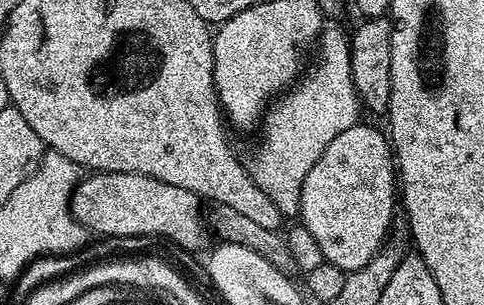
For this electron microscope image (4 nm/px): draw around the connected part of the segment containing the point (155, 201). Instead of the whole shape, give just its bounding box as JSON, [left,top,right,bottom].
[71,172,206,250]

